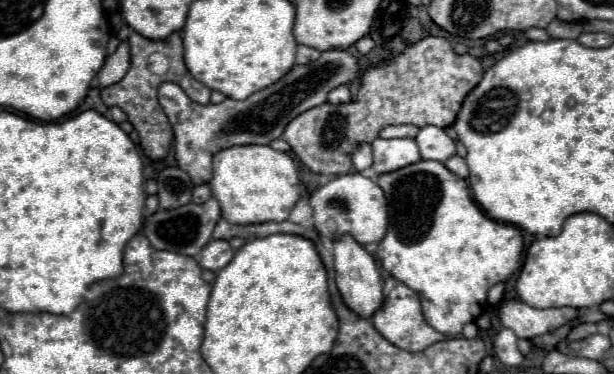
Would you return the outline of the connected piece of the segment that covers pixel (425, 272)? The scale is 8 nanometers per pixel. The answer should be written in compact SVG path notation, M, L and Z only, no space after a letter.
M419 160L391 174L381 174L377 184L383 188L389 204L389 228L377 250L381 266L393 278L417 292L429 326L445 336L461 334L463 326L475 322L485 310L489 288L507 280L519 268L523 252L521 230L513 224L491 220L471 198L467 182L447 170L443 162Z

